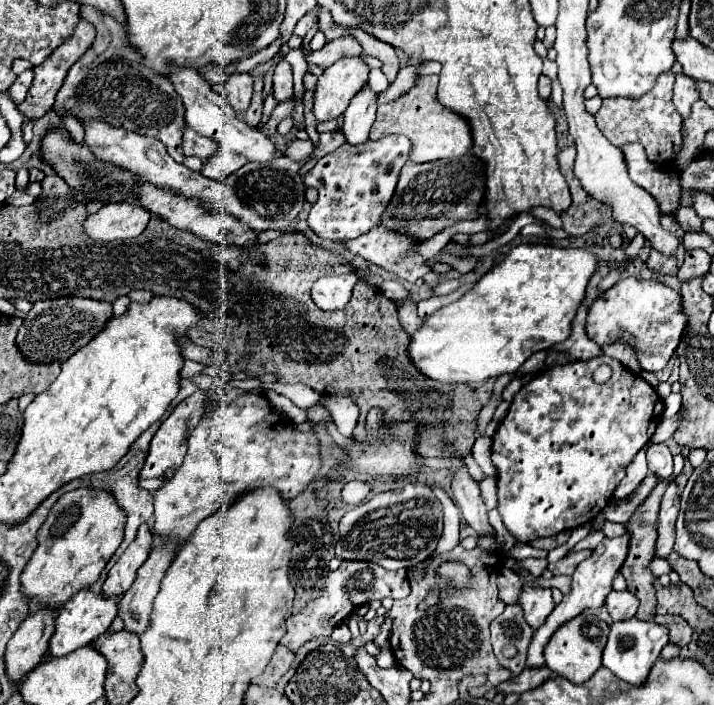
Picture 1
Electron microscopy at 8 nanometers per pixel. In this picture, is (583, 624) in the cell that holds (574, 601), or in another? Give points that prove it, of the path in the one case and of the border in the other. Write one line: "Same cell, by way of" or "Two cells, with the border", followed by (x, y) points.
Two cells, with the border (545, 666), (543, 652), (546, 645), (550, 642), (552, 635), (570, 619), (578, 617), (578, 615), (585, 611), (592, 611)

